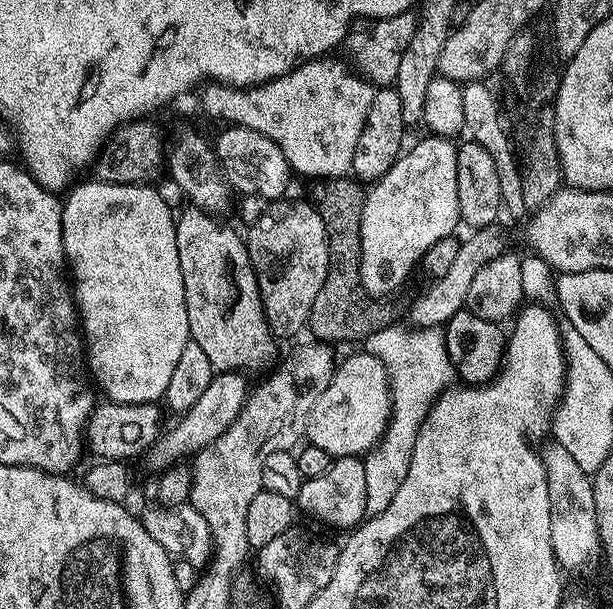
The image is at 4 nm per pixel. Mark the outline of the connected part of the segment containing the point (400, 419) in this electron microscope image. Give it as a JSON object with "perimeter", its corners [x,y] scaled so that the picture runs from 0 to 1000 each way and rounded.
{"perimeter":[[[639,534],[608,547],[595,560],[597,581],[622,591],[638,617],[638,683],[631,703],[612,739],[599,742],[592,754],[595,836],[600,847],[628,842],[648,803],[654,803],[654,790],[661,790],[661,777],[667,777],[667,757],[674,750],[684,700],[726,640],[723,537],[677,537],[669,542],[662,544],[657,534]]]}

